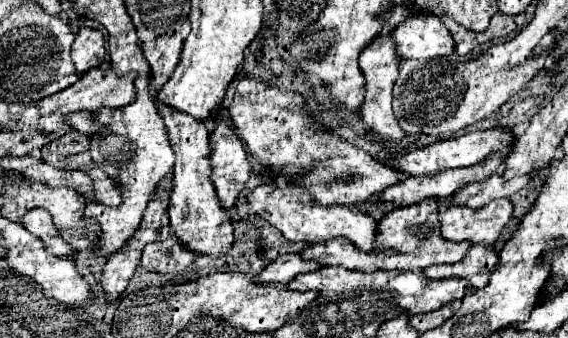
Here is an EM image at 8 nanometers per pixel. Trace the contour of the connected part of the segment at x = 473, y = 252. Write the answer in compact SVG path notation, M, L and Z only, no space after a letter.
M470 247L468 255L452 265L430 265L424 269L428 279L446 279L446 277L464 277L474 289L482 289L488 283L490 271L498 265L498 253L494 247Z

